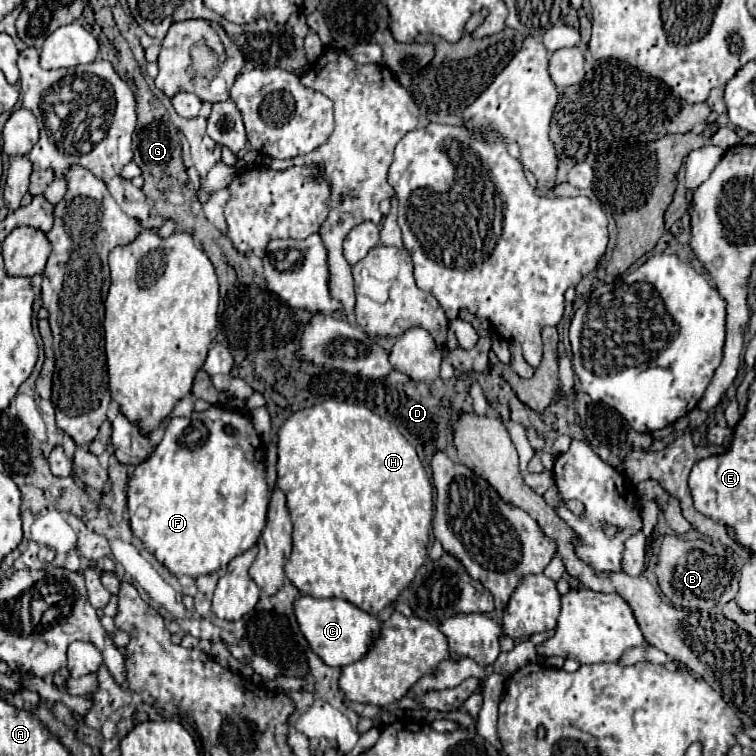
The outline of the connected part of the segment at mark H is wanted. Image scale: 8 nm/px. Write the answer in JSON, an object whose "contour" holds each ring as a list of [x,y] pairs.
{"contour":[[[323,401],[321,405],[313,405],[293,413],[283,427],[279,429],[279,461],[277,461],[277,487],[283,489],[287,497],[287,507],[293,521],[293,553],[285,563],[287,579],[301,591],[301,595],[311,597],[339,597],[357,605],[361,611],[369,615],[377,615],[383,607],[391,605],[397,595],[413,581],[417,569],[427,559],[427,543],[429,543],[429,527],[433,517],[433,486],[429,483],[425,469],[415,453],[415,449],[407,443],[407,439],[399,433],[399,429],[377,413],[369,411],[365,405],[347,405],[339,401]]]}

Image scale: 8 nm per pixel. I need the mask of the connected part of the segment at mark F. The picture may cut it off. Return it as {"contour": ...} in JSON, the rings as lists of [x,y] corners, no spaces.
{"contour":[[[209,407],[207,411],[195,411],[189,417],[171,417],[159,447],[147,461],[135,467],[135,475],[129,479],[127,487],[131,529],[147,551],[151,551],[175,577],[189,575],[197,579],[199,575],[219,571],[235,555],[257,543],[265,527],[269,505],[261,449],[261,437],[255,433],[247,415],[223,407]]]}

